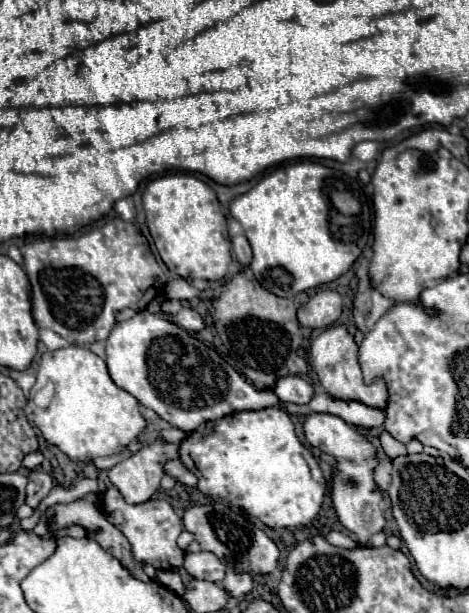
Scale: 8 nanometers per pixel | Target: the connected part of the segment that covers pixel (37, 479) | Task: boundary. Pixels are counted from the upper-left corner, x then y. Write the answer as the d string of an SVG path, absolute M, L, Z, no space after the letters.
M37 469L31 471L29 473L29 485L27 485L27 505L31 505L35 509L39 505L39 501L49 495L51 489L53 489L51 475L37 471Z

